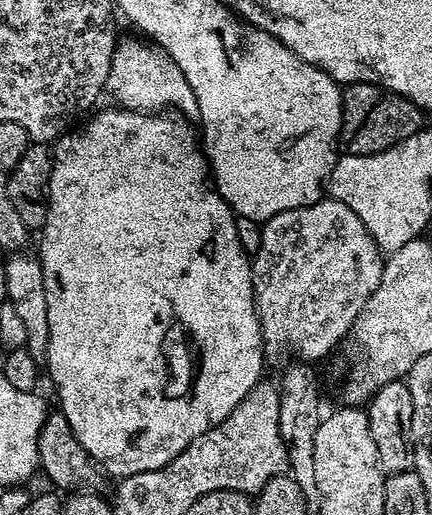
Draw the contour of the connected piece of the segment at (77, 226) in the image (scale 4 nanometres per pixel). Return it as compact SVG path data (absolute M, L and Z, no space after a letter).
M112 107L112 108L113 108L113 109L109 109L109 110L107 110L107 111L106 111L106 113L101 113L101 114L99 114L99 115L98 115L98 117L93 117L93 118L91 118L91 119L90 119L90 121L89 121L89 122L87 122L87 123L86 123L86 125L85 125L85 126L83 126L83 127L82 127L82 129L81 129L81 130L79 130L79 131L78 131L78 133L73 133L73 132L74 132L74 131L69 131L69 132L66 132L66 133L65 133L65 134L64 134L64 135L62 135L62 136L60 136L60 137L58 137L58 138L57 138L57 140L56 140L56 142L55 142L55 144L54 144L54 145L53 145L53 146L52 146L52 151L53 151L53 174L52 174L52 175L51 175L51 179L50 179L50 180L49 180L49 191L48 191L48 194L47 194L47 204L48 204L48 207L49 207L49 222L47 222L47 224L45 224L45 228L44 228L44 230L43 230L43 232L42 232L42 233L41 233L41 234L40 234L40 237L41 237L41 236L42 236L42 237L41 237L41 253L40 253L40 252L39 252L39 260L40 260L40 262L41 262L41 266L42 266L42 267L43 267L43 287L44 287L44 288L45 288L45 290L46 290L46 291L47 291L47 331L48 331L48 332L49 332L49 342L48 342L48 343L47 343L47 351L46 351L46 352L45 352L45 355L44 355L44 358L43 358L43 361L44 361L44 364L45 364L45 363L47 363L47 364L49 364L49 377L50 377L50 379L51 379L51 380L53 380L53 385L54 385L54 387L55 387L55 388L57 388L57 401L58 401L58 403L59 403L59 404L61 404L61 405L58 405L58 406L59 406L59 412L61 412L61 414L63 414L63 416L65 416L65 422L67 422L67 423L68 423L68 424L69 424L69 426L70 426L70 427L71 427L71 431L72 431L72 432L73 432L73 434L74 434L74 435L75 435L75 439L79 439L79 443L80 443L80 444L81 444L81 446L82 446L82 447L83 447L83 449L84 449L84 450L85 450L85 451L87 451L87 453L88 453L88 455L89 455L89 457L90 457L90 458L92 458L92 460L93 460L93 461L94 461L94 462L95 462L95 463L96 463L96 464L97 464L97 465L98 465L98 466L100 466L100 468L101 468L101 465L102 465L102 467L103 467L103 468L105 468L105 469L106 469L106 471L107 471L107 472L109 472L109 473L110 473L110 475L111 475L111 476L113 476L113 479L120 479L120 478L122 478L122 477L130 477L130 476L131 476L131 475L139 475L139 474L140 474L140 473L142 473L142 472L143 472L143 471L155 471L155 470L156 470L156 469L158 469L158 468L159 468L159 467L163 467L163 466L164 466L164 465L166 465L166 464L167 464L167 463L171 463L171 459L175 459L175 458L176 458L176 457L177 457L177 456L179 456L179 455L180 455L180 454L181 454L181 453L182 453L182 452L183 452L183 451L184 451L184 449L185 449L185 448L186 448L186 447L188 447L188 446L189 446L189 445L190 445L190 444L191 444L191 442L192 442L192 441L194 441L194 440L195 440L195 439L199 439L199 435L203 435L203 434L204 434L204 433L205 433L205 432L206 432L206 431L208 431L208 430L209 430L209 429L210 429L210 428L211 428L211 427L215 427L215 426L216 426L216 425L218 425L218 424L219 424L219 423L223 423L223 422L224 422L224 421L225 421L225 420L226 420L226 419L227 419L227 415L231 415L231 411L235 411L235 407L239 407L239 403L240 403L240 402L241 402L241 401L242 401L242 399L244 399L244 397L245 397L245 396L246 396L246 395L247 395L247 394L249 394L249 392L250 392L250 391L251 391L251 390L252 390L252 389L253 389L253 388L254 388L254 387L255 387L255 386L256 386L256 385L257 385L257 384L258 384L258 383L259 383L259 382L260 382L260 381L261 381L261 380L262 380L262 377L261 377L261 365L262 365L262 366L264 366L264 365L265 365L265 364L266 364L266 360L265 360L265 354L264 354L264 352L263 352L263 346L262 346L262 343L261 343L261 324L260 324L260 323L259 323L259 319L258 319L258 318L257 318L257 304L256 304L256 303L254 303L254 301L253 301L253 266L252 266L252 264L251 264L251 257L250 257L250 254L247 254L247 253L245 253L245 252L244 252L244 251L243 251L243 247L242 247L242 246L241 246L241 244L240 244L240 243L239 243L239 239L238 239L238 238L237 238L237 237L236 237L236 236L237 236L237 217L236 217L236 216L235 216L235 214L234 214L234 212L233 212L233 210L232 210L232 209L230 209L230 208L229 208L229 205L228 205L228 204L227 204L227 202L225 202L225 200L224 200L224 199L222 199L222 198L221 198L221 196L219 196L219 195L218 195L218 193L217 193L217 191L216 191L216 188L213 188L213 187L211 187L211 185L210 185L210 182L209 182L209 180L210 180L210 177L211 177L211 170L210 170L210 168L209 168L209 166L208 166L208 164L207 164L207 161L206 161L206 158L205 158L205 157L204 157L204 156L203 156L203 153L202 153L202 150L201 150L201 149L200 149L200 148L199 148L199 145L198 145L198 142L197 142L197 145L196 145L196 143L195 143L195 142L193 142L193 137L192 137L192 135L191 135L191 134L189 134L189 129L188 129L188 127L187 127L187 126L185 126L185 125L184 125L184 123L183 123L183 122L181 122L181 121L176 121L176 119L175 119L175 118L173 118L173 117L163 117L163 116L167 116L167 115L162 115L162 114L161 114L161 113L160 113L160 112L157 112L157 111L138 111L138 110L135 110L135 109L123 109L123 108L120 108L120 107Z

